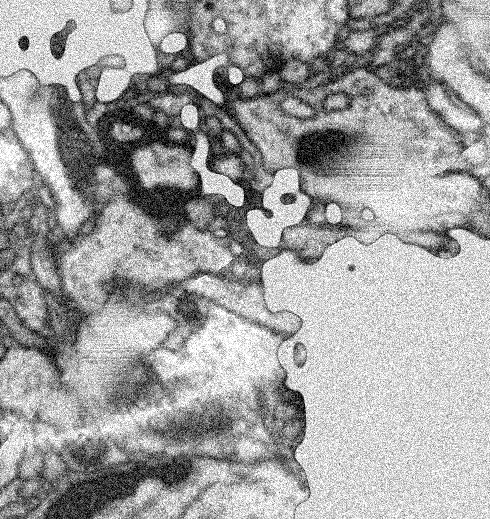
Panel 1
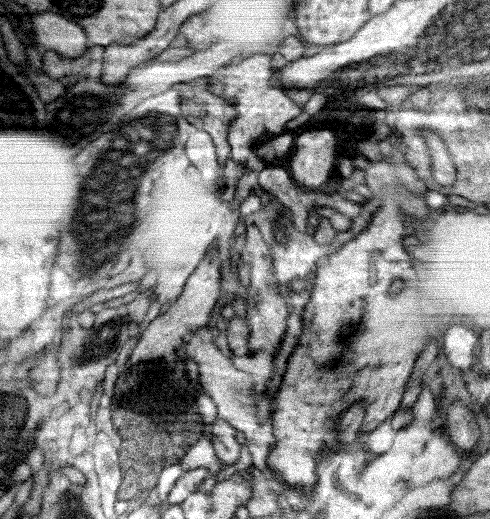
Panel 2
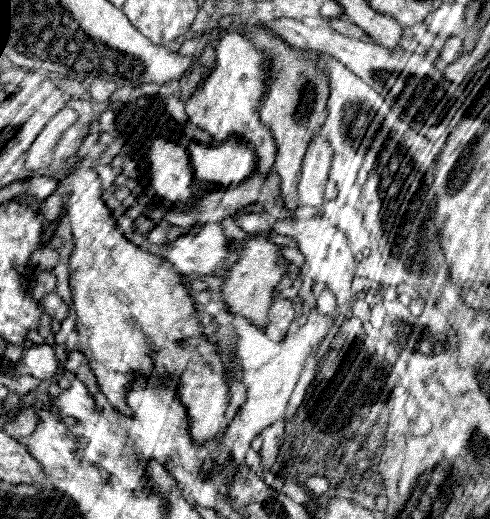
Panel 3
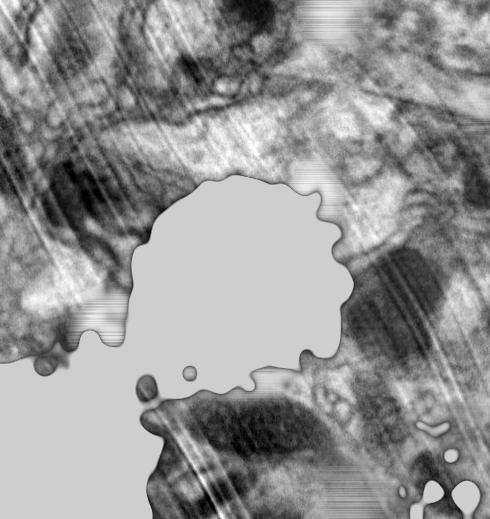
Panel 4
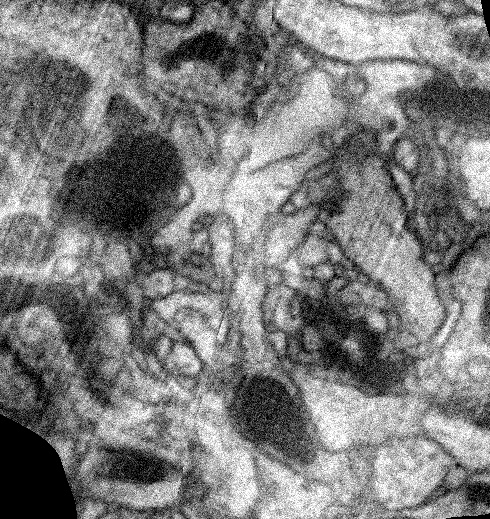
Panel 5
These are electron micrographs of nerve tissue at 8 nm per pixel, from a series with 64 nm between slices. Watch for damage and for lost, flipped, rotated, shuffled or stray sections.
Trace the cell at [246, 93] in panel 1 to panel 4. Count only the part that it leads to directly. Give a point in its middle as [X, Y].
[184, 84]

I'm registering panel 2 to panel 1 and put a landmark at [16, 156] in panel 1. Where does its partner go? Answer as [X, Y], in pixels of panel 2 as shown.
[342, 24]

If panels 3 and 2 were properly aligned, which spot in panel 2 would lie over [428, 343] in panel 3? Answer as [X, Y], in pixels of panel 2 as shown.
[74, 353]

